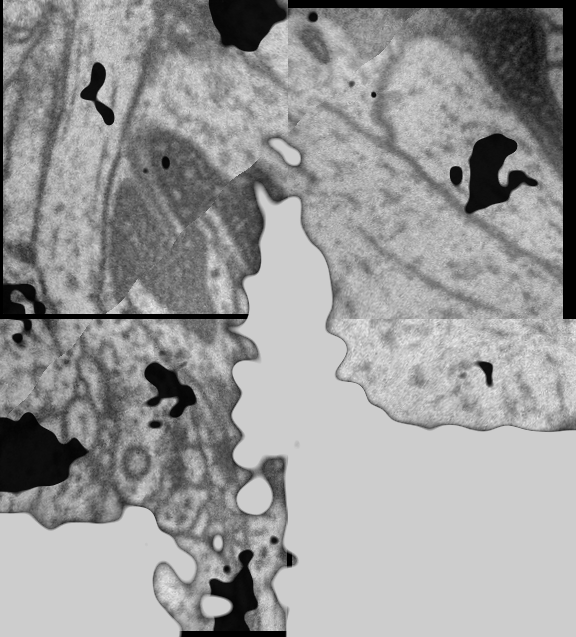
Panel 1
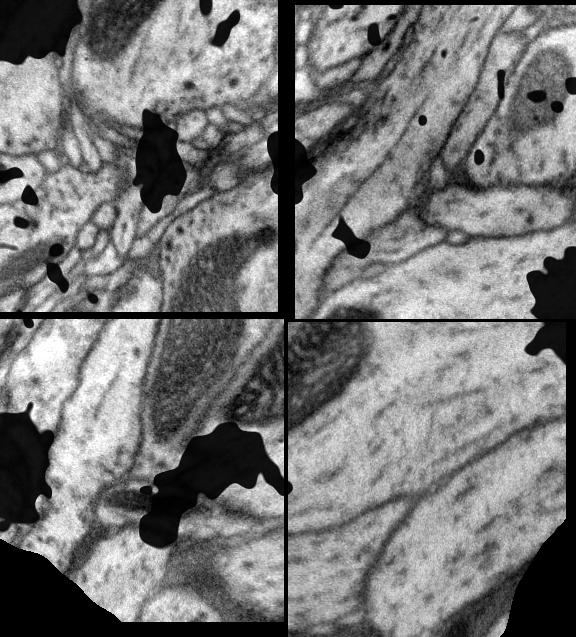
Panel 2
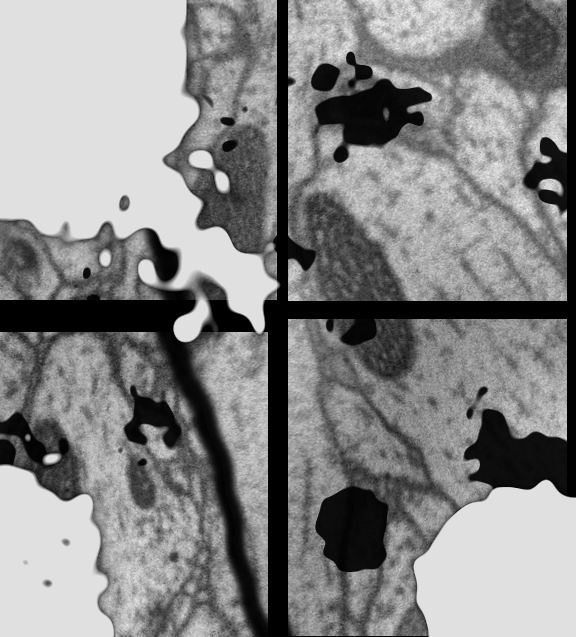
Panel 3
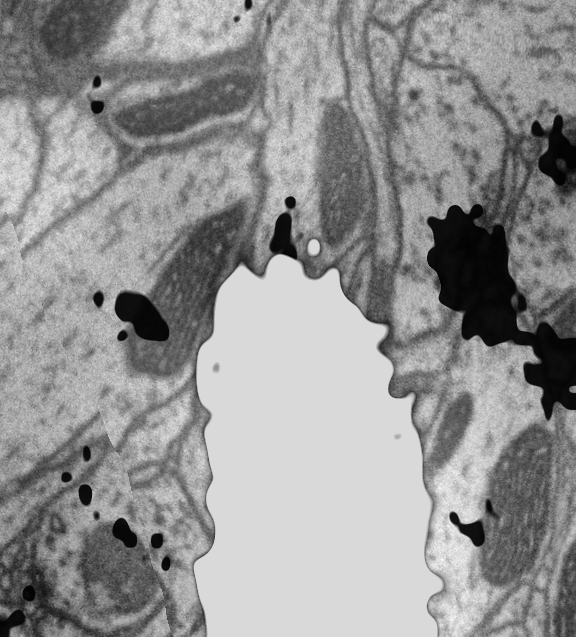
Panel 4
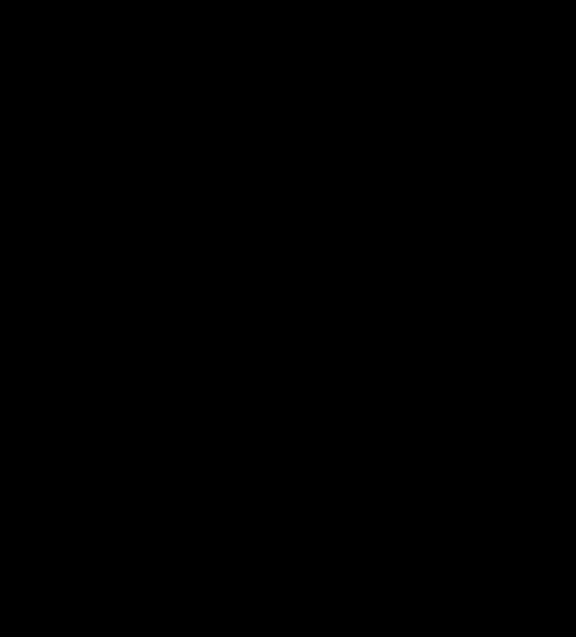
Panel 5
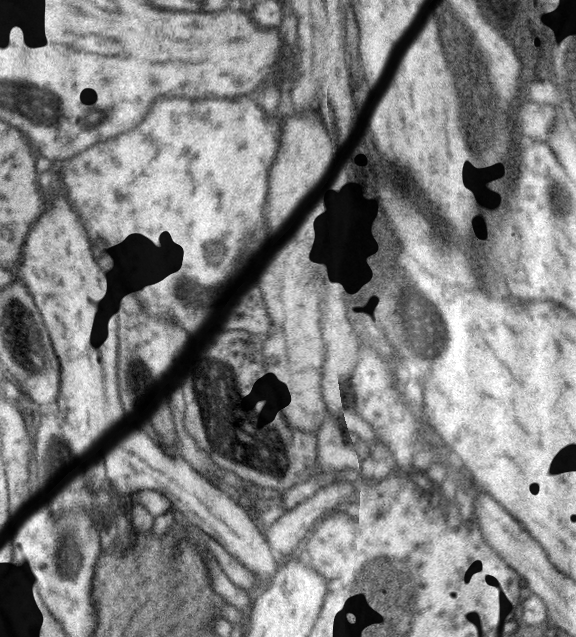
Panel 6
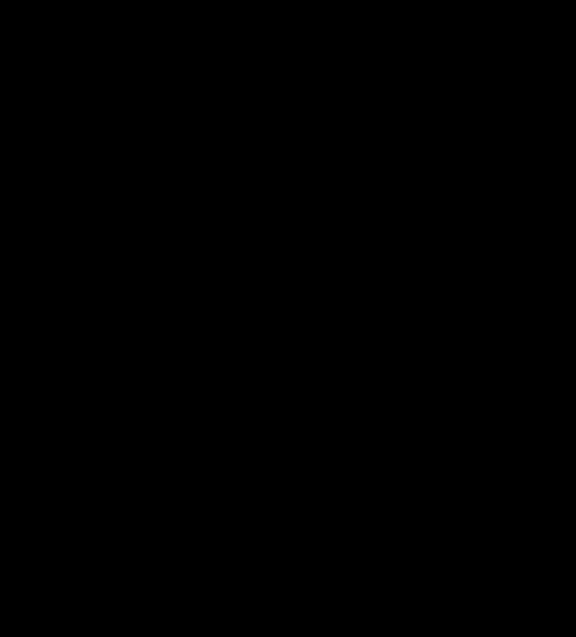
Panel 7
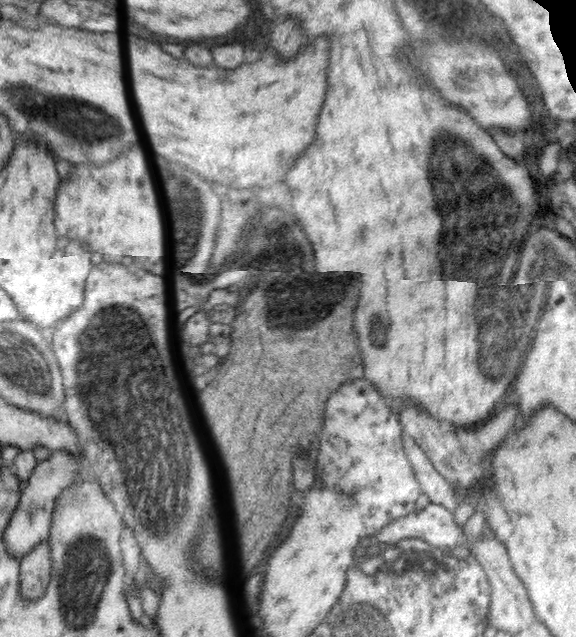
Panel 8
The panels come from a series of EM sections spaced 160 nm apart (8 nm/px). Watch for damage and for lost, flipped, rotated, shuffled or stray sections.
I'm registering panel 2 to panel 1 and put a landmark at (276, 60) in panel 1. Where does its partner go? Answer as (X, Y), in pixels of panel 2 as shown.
(213, 550)

